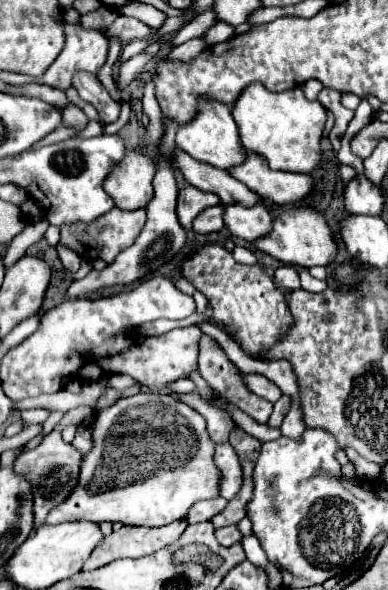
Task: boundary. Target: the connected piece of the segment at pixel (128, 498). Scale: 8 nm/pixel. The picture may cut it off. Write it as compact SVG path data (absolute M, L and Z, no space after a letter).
M146 390L130 398L120 398L96 414L96 428L92 424L92 450L82 458L78 484L62 504L50 510L46 522L62 524L92 518L92 522L106 520L126 526L166 526L182 520L194 502L218 496L218 468L212 456L214 442L210 442L204 418L196 410L190 410L190 406L178 402L168 390Z

